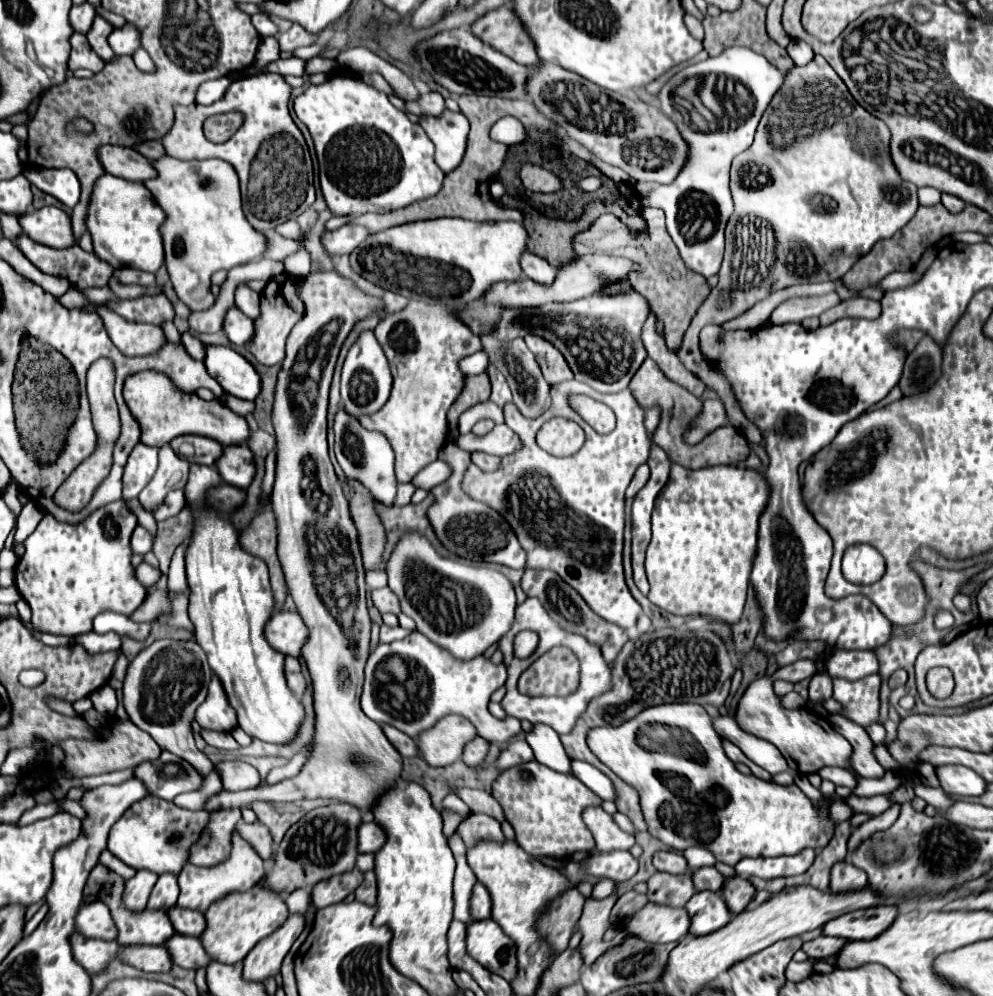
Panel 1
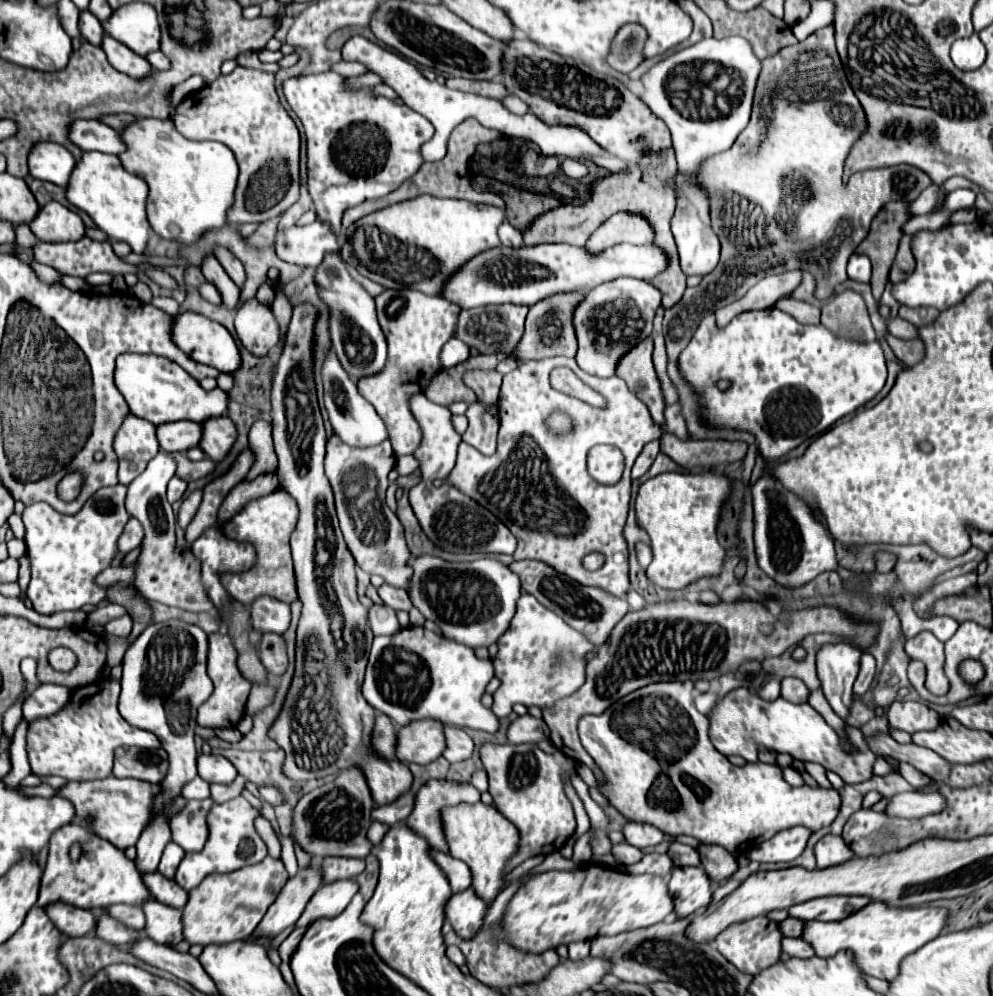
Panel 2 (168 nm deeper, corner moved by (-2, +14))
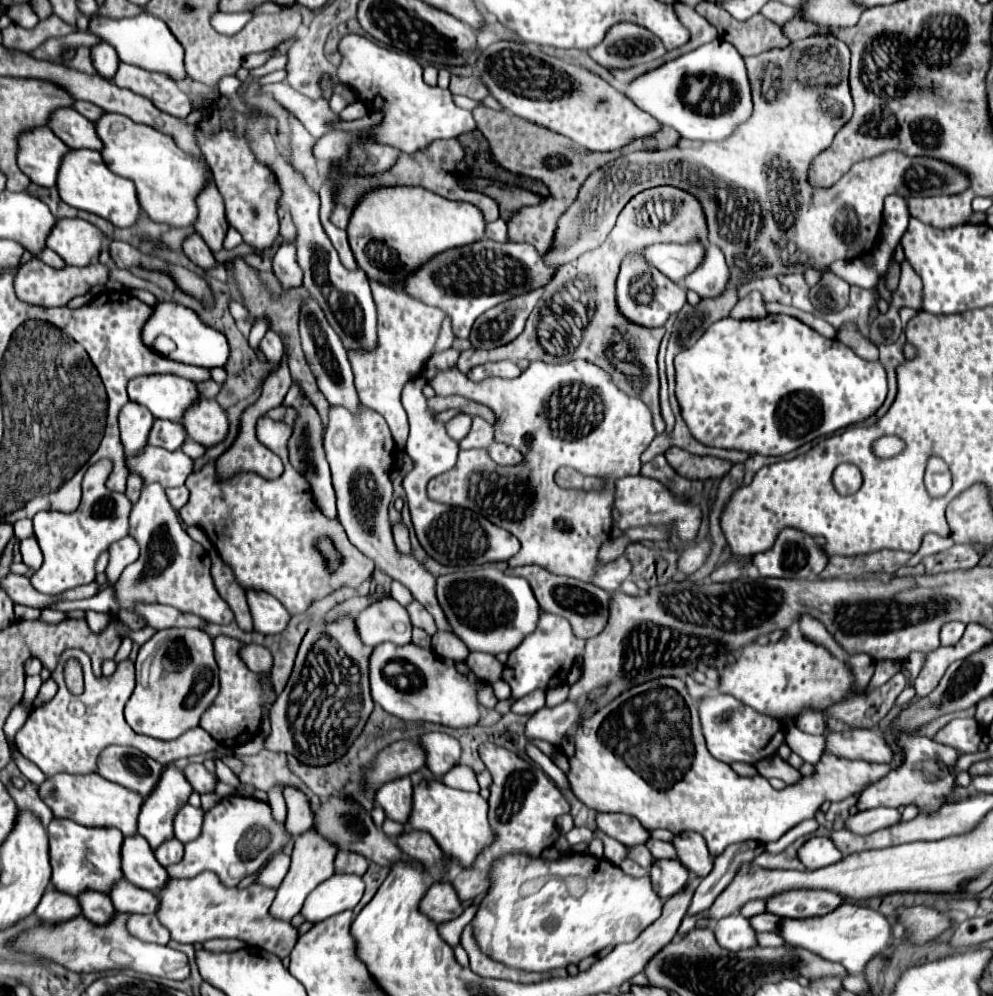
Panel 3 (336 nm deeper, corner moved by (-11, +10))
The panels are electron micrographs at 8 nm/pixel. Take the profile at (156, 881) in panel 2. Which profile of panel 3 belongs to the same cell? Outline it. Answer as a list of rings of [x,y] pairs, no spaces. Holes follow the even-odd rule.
[[[139,835],[127,837],[123,841],[121,853],[123,853],[123,873],[127,881],[153,893],[167,887],[169,873],[163,865],[159,865],[153,849],[147,845],[143,837]]]

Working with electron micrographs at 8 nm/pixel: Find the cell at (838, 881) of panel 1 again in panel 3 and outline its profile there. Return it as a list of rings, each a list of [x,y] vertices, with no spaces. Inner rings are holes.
[[[811,837],[801,849],[799,859],[805,863],[807,869],[821,869],[829,867],[843,859],[837,845],[831,841],[831,837]]]

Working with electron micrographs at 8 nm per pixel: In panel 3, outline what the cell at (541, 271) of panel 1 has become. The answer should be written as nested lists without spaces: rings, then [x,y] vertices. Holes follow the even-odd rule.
[[[503,219],[487,223],[487,237],[493,239],[493,241],[499,241],[499,243],[507,243],[509,241],[509,237],[507,237],[507,223]]]

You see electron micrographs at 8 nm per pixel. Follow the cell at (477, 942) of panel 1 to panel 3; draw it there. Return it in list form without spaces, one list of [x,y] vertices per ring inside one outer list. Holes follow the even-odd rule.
[[[449,881],[433,883],[421,901],[421,911],[429,915],[435,923],[453,921],[463,913],[463,909],[465,907],[459,901],[455,887]]]

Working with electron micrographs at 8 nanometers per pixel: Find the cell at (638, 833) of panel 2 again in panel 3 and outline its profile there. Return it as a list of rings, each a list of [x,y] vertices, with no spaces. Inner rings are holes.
[[[599,813],[597,825],[605,835],[609,835],[609,837],[613,837],[613,839],[629,845],[629,847],[645,845],[651,839],[649,829],[639,825],[639,821],[635,817],[629,817],[629,815]]]

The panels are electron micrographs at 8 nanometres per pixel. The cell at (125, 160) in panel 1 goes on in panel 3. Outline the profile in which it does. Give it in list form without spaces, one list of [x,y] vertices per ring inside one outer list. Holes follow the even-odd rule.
[[[57,109],[51,115],[49,127],[71,149],[103,149],[103,141],[97,135],[95,123],[87,121],[75,109]]]

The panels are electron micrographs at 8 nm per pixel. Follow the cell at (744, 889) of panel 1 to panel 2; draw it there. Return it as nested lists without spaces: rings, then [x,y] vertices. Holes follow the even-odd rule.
[[[698,845],[698,855],[700,855],[700,867],[706,871],[712,883],[728,879],[732,873],[736,873],[738,865],[736,859],[722,847],[718,845]]]

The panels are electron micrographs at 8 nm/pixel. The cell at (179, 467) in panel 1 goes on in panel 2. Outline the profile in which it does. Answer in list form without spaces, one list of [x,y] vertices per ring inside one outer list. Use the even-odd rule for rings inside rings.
[[[160,451],[130,485],[126,495],[126,511],[140,521],[144,529],[144,539],[140,545],[138,563],[134,565],[134,587],[148,599],[156,603],[164,603],[170,607],[178,607],[190,613],[212,613],[214,603],[210,601],[202,577],[200,577],[200,561],[194,555],[188,555],[188,549],[180,549],[176,545],[176,517],[172,513],[172,505],[166,499],[166,485],[174,477],[174,461]]]

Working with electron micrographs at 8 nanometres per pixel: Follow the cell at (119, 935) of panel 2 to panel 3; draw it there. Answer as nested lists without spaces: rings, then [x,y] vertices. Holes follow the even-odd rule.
[[[83,893],[77,897],[83,909],[83,917],[93,921],[95,925],[105,925],[115,917],[113,901],[103,893]]]

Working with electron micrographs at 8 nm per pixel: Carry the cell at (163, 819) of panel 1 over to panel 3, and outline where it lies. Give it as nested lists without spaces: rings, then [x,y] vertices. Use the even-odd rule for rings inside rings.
[[[59,773],[55,777],[47,777],[47,781],[39,785],[39,795],[53,809],[55,817],[71,819],[85,827],[115,827],[125,837],[137,835],[137,819],[141,805],[145,801],[145,795],[115,785],[113,781],[107,781],[97,773],[79,775],[79,777]]]

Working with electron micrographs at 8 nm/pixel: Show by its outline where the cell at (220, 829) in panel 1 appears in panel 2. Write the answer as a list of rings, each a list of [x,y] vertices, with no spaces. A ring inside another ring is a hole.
[[[188,801],[172,819],[170,819],[170,829],[172,829],[172,841],[180,845],[186,853],[202,849],[208,837],[206,829],[206,813],[210,811],[212,801]]]

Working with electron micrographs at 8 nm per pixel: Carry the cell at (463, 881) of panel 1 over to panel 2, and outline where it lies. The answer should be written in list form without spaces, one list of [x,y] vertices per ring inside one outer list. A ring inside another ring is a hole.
[[[430,779],[420,787],[416,795],[416,807],[406,821],[416,835],[424,835],[432,847],[444,849],[444,853],[448,853],[446,841],[442,837],[440,809],[446,805],[458,805],[460,801],[480,801],[480,793],[470,781]]]

